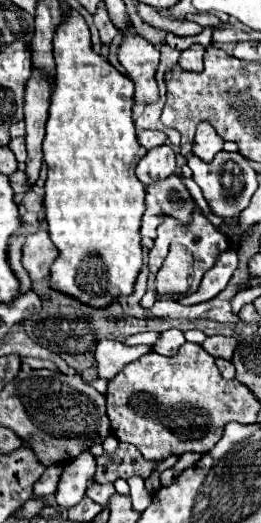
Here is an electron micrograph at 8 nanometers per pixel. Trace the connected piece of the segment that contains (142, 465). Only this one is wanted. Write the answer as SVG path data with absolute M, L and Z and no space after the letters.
M119 445L115 453L107 455L99 455L97 457L97 473L95 473L95 481L99 483L113 483L117 477L121 479L129 479L133 475L141 475L141 477L149 477L151 471L155 469L155 461L147 461L143 459L143 455L139 453L139 449L135 449L135 445Z

